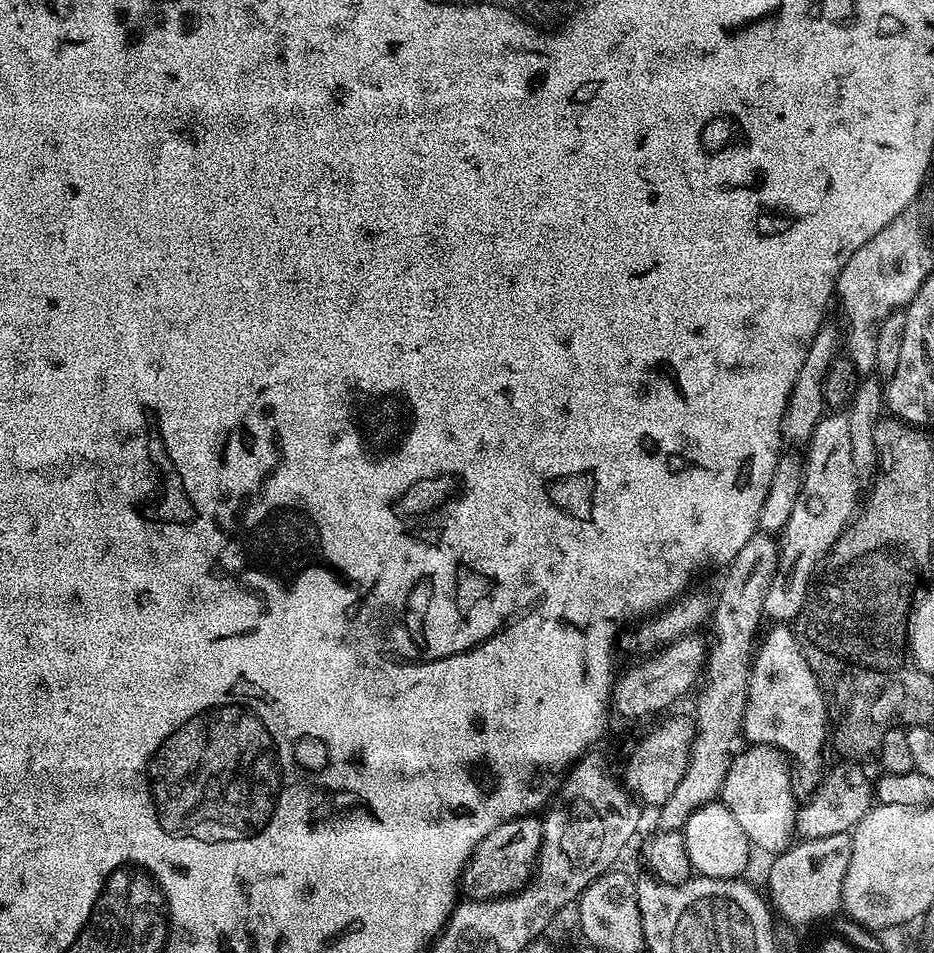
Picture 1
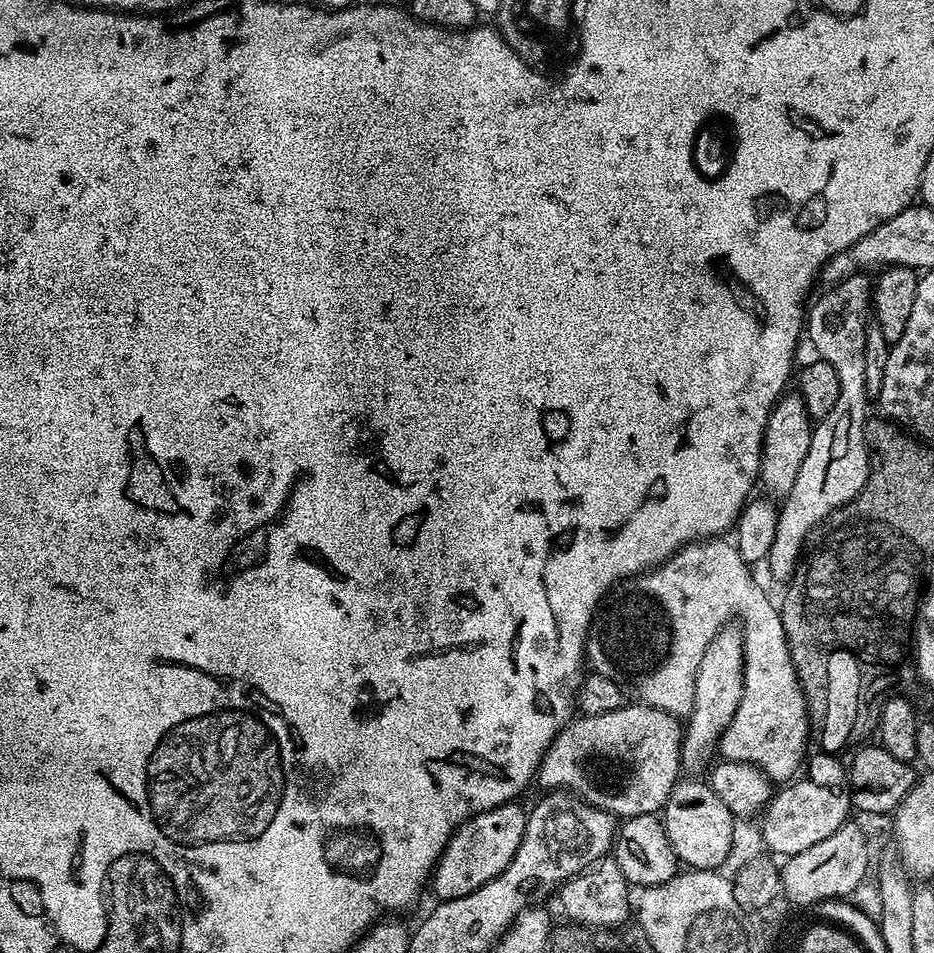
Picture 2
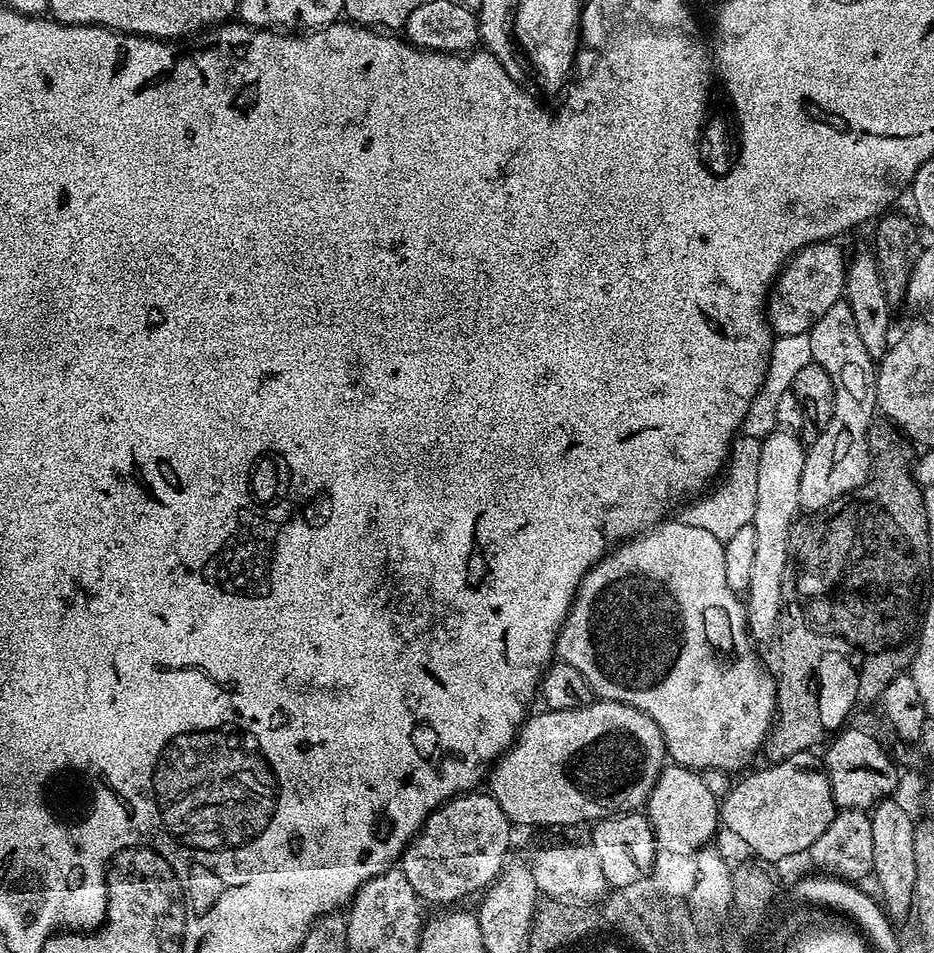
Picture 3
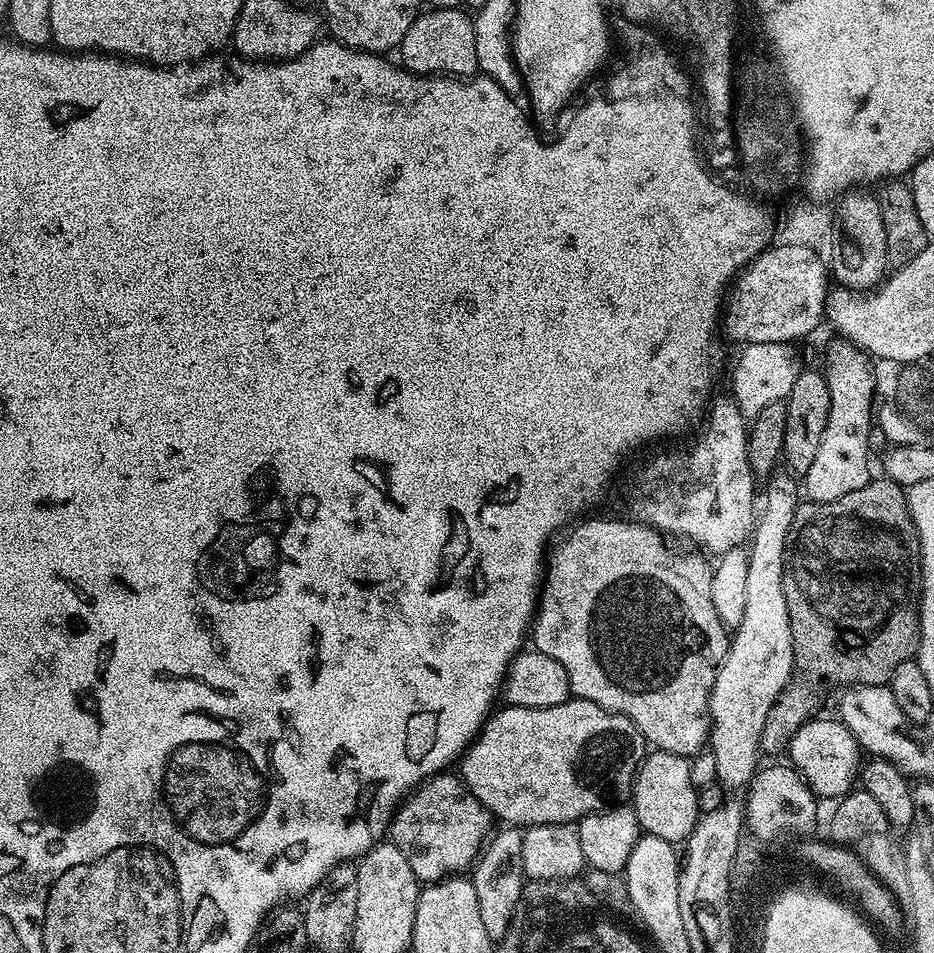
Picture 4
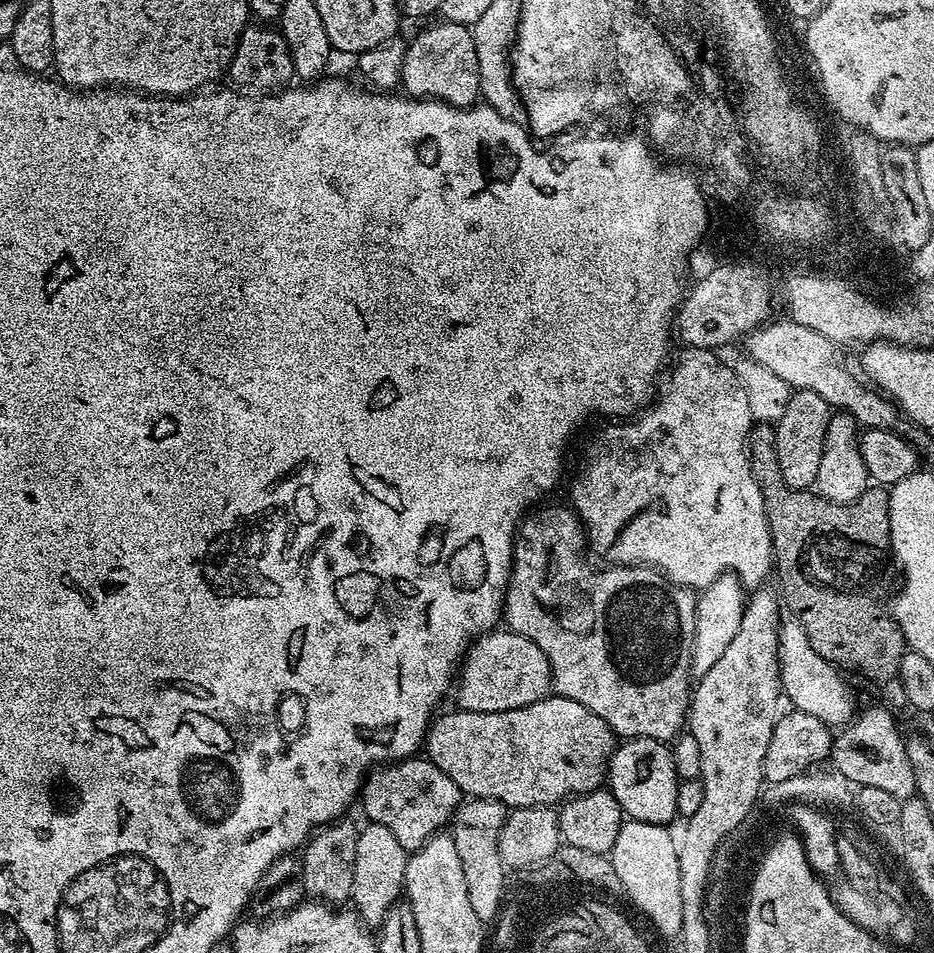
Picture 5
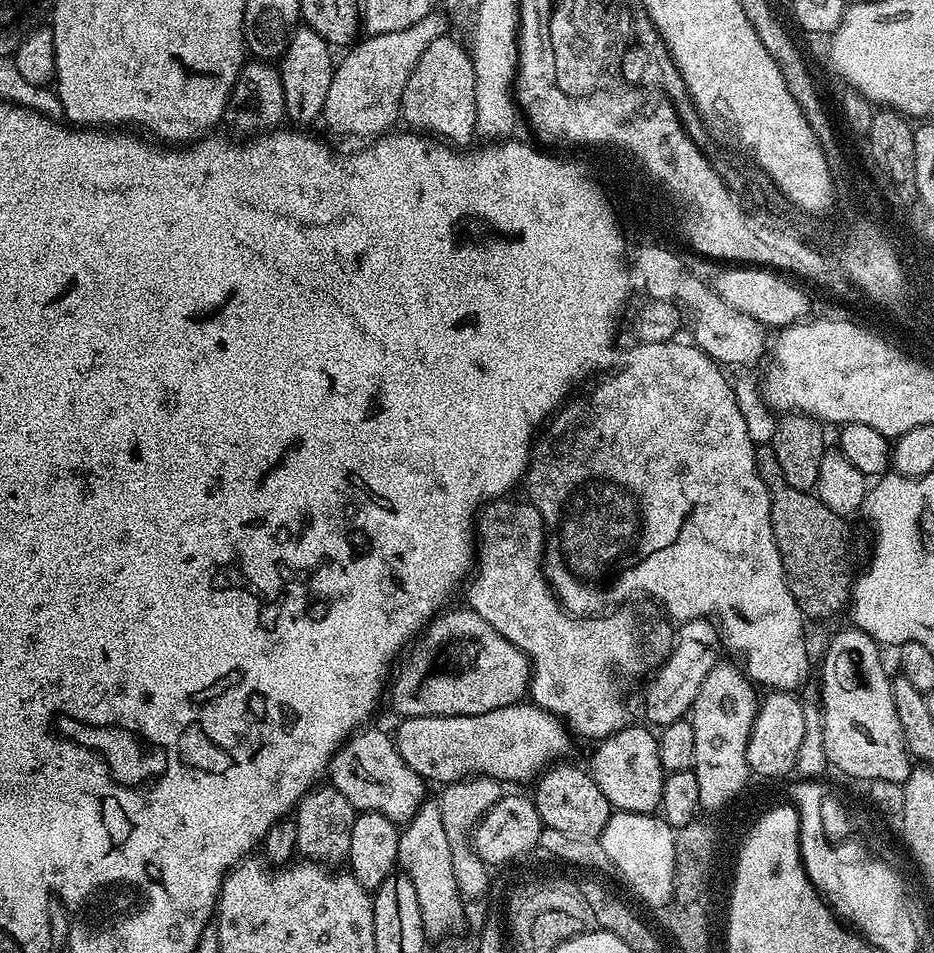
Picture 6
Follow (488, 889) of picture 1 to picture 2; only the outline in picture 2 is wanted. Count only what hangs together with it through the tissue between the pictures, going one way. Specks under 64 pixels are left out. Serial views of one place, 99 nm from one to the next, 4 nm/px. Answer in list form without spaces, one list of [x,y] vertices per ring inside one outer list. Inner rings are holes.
[[[520,802],[503,804],[494,810],[486,810],[482,814],[470,817],[465,824],[461,824],[457,828],[456,833],[451,836],[447,846],[444,847],[443,854],[436,859],[436,866],[432,869],[430,877],[430,888],[437,892],[440,900],[457,900],[478,890],[478,886],[490,882],[494,877],[500,876],[502,870],[506,870],[506,866],[510,866],[510,862],[522,842],[522,834],[526,830],[527,821],[528,812],[520,805]]]

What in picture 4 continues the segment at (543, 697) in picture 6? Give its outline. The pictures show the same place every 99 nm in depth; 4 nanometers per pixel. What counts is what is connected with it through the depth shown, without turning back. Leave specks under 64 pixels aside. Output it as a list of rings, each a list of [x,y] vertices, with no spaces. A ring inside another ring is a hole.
[[[592,518],[581,519],[575,526],[569,527],[551,545],[550,555],[546,560],[546,575],[542,580],[542,595],[539,597],[538,607],[534,613],[534,623],[530,629],[531,643],[532,640],[536,643],[533,644],[535,651],[553,656],[558,662],[562,662],[562,670],[566,670],[566,678],[572,687],[573,697],[589,700],[611,712],[621,712],[626,718],[630,718],[630,722],[634,722],[636,729],[644,735],[645,741],[653,749],[691,758],[709,743],[708,691],[712,688],[714,666],[719,665],[722,659],[721,654],[727,653],[730,647],[729,633],[718,618],[714,610],[714,602],[710,598],[713,565],[707,564],[703,560],[705,559],[703,555],[700,557],[688,552],[683,556],[682,553],[668,548],[669,541],[650,524],[643,522],[627,524],[624,520],[588,519]]]

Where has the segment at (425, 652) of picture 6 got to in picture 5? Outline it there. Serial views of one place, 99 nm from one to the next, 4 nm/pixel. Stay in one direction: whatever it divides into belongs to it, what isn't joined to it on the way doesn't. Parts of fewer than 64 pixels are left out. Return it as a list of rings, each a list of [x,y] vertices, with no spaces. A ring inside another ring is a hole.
[[[493,630],[486,636],[481,636],[468,649],[462,667],[458,672],[458,683],[454,688],[456,700],[465,712],[505,712],[506,710],[518,710],[522,706],[530,706],[534,702],[544,700],[553,691],[552,667],[548,656],[538,650],[530,638],[511,630]]]

